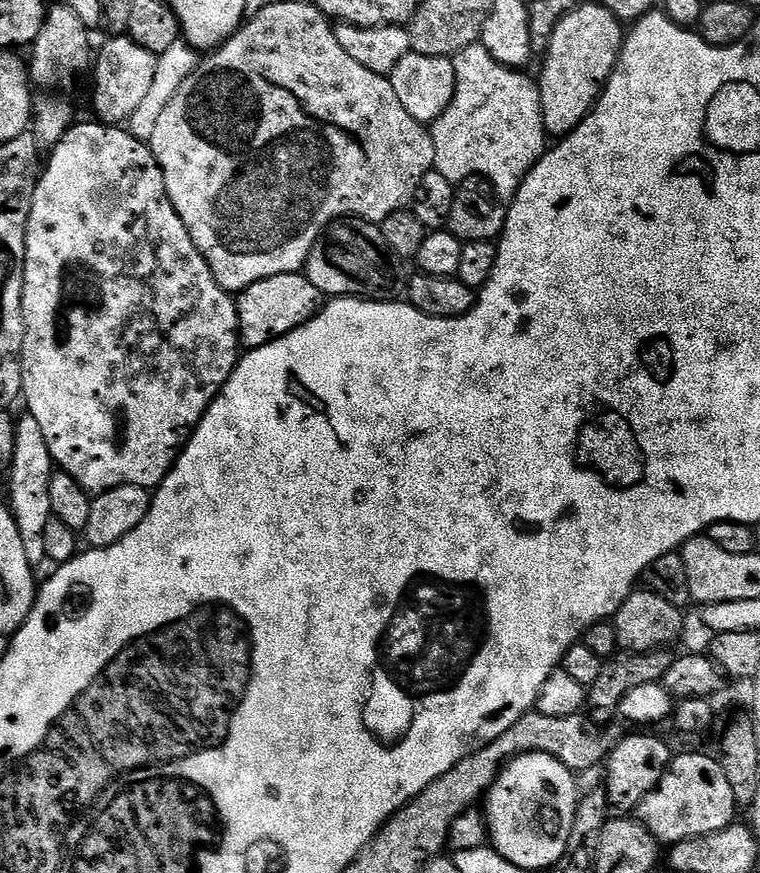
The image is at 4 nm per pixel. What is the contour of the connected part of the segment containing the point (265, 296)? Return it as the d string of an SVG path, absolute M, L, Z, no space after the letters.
M294 272L278 274L274 278L262 278L262 282L254 282L239 293L237 300L240 301L236 304L236 332L240 335L241 349L244 350L261 348L294 330L304 327L306 322L310 322L316 317L322 304L321 297L307 285L301 275Z

